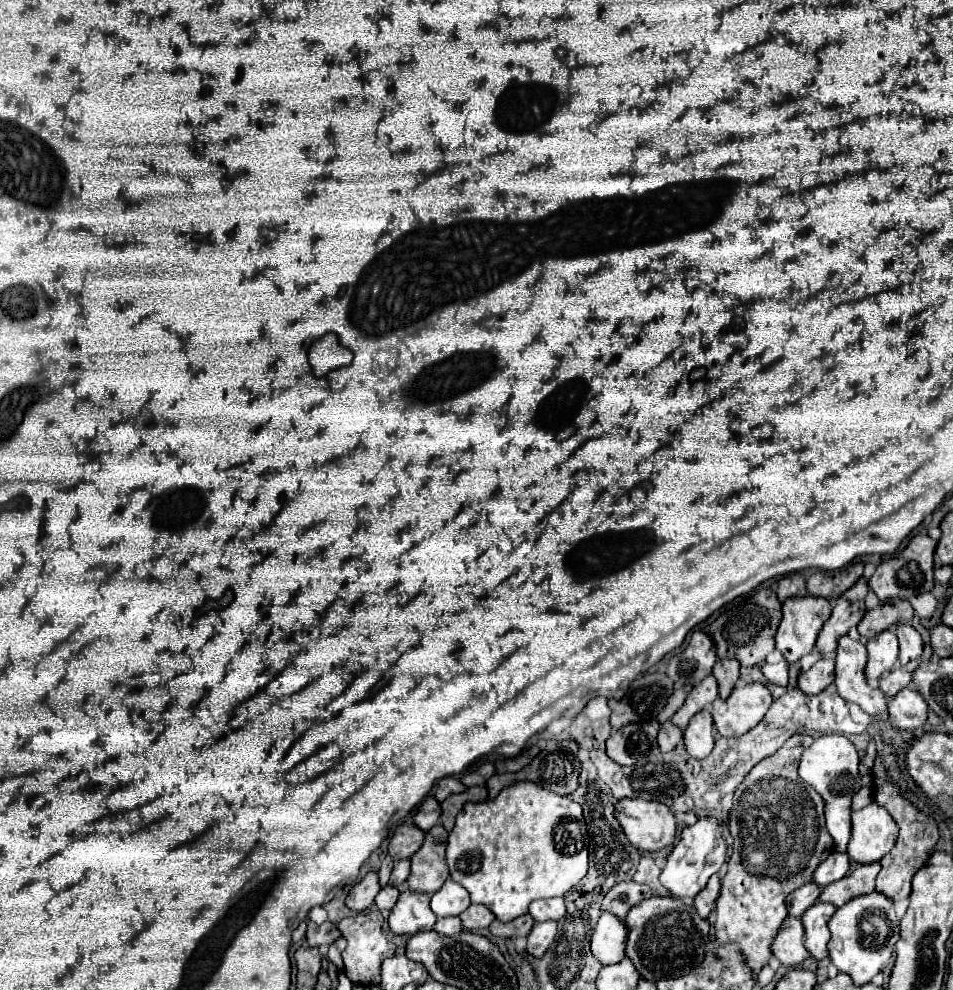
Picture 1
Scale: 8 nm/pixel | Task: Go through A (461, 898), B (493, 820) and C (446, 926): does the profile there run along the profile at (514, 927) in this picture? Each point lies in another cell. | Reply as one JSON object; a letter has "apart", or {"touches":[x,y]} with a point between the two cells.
{"A":"apart","B":{"touches":[512,919]},"C":"apart"}

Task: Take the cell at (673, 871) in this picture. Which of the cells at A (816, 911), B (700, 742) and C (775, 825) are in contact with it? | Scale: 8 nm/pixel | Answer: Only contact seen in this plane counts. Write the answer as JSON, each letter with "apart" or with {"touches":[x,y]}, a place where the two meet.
{"A":"apart","B":"apart","C":{"touches":[728,852]}}

